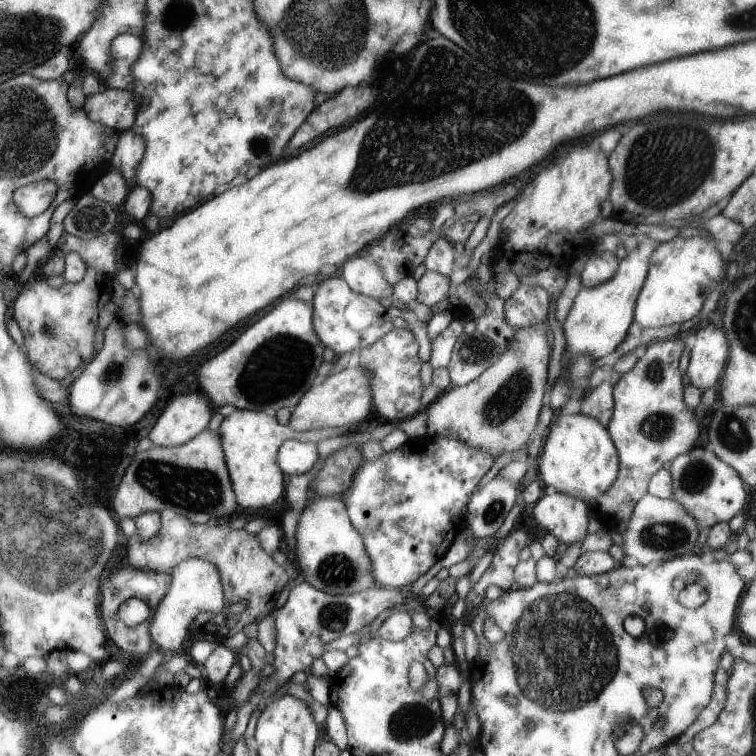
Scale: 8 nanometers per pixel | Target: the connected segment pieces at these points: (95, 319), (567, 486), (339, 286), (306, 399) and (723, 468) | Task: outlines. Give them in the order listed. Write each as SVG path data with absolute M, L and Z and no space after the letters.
M87 267L84 278L80 282L65 281L60 288L50 288L45 277L40 273L28 282L21 284L19 296L13 306L13 318L18 321L22 329L26 355L34 368L43 375L60 382L78 366L87 365L96 356L94 340L96 340L96 330L100 327L99 314L105 303L112 298L113 281L112 276L98 272L94 267Z
M582 412L562 415L550 428L541 460L535 466L546 488L586 502L604 494L616 480L620 466L618 451L609 430Z
M337 275L320 283L314 293L312 307L313 329L324 346L332 348L336 356L370 346L394 328L392 317L378 299L354 292Z
M348 365L342 372L316 381L300 402L292 408L288 425L298 433L345 426L347 427L347 430L344 428L345 433L352 429L360 430L366 425L366 416L372 404L373 390L367 370Z
M694 446L688 452L673 458L670 469L660 467L649 480L647 492L661 499L674 498L691 514L700 529L728 523L737 514L744 513L749 489L742 477L710 447Z

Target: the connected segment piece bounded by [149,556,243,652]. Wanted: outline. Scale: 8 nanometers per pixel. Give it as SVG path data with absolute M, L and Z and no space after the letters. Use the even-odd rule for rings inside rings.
M185 556L178 566L173 567L170 575L172 577L170 588L149 620L152 640L163 652L185 650L192 633L191 624L202 612L210 612L213 615L240 614L243 605L226 602L219 570L213 564L194 556Z

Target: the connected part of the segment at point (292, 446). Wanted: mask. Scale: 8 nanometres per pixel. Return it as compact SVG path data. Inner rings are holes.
M288 439L283 442L277 454L279 467L289 478L294 475L303 475L316 464L320 456L318 455L317 445L312 441L303 442Z

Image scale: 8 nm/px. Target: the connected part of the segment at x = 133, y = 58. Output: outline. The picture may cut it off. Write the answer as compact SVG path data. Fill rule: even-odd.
M128 33L114 38L110 47L113 71L103 82L104 87L133 92L135 80L131 75L131 66L138 60L142 47L141 38Z

